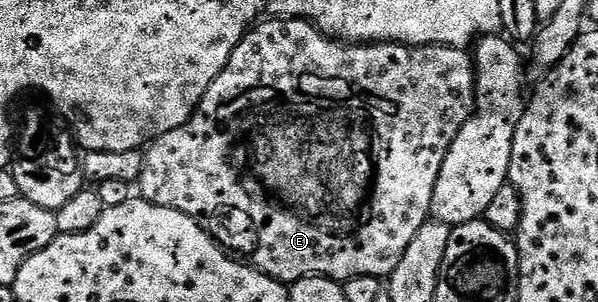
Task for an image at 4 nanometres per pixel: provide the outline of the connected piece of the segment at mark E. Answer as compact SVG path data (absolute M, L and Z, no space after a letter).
M264 19L255 22L238 42L228 65L198 102L194 116L180 129L164 133L145 148L137 190L142 190L139 191L141 198L152 205L176 209L192 217L218 242L219 247L241 257L257 271L280 283L289 285L313 275L339 281L369 275L388 277L396 265L400 265L400 257L404 257L408 245L412 245L412 237L416 237L431 218L432 193L444 157L448 157L452 141L456 141L460 129L464 129L474 112L478 77L471 52L445 45L412 47L404 43L351 43L330 38L307 19Z

